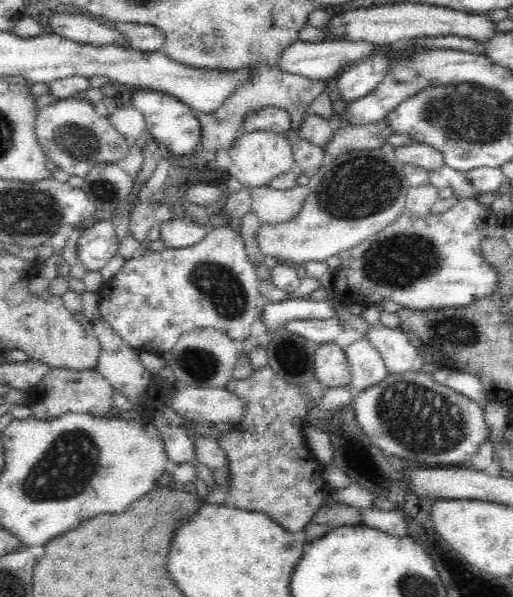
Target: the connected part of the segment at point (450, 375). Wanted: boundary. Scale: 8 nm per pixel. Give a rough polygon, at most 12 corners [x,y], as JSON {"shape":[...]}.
{"shape":[[441,368],[430,377],[468,399],[483,411],[487,395],[472,373]]}

